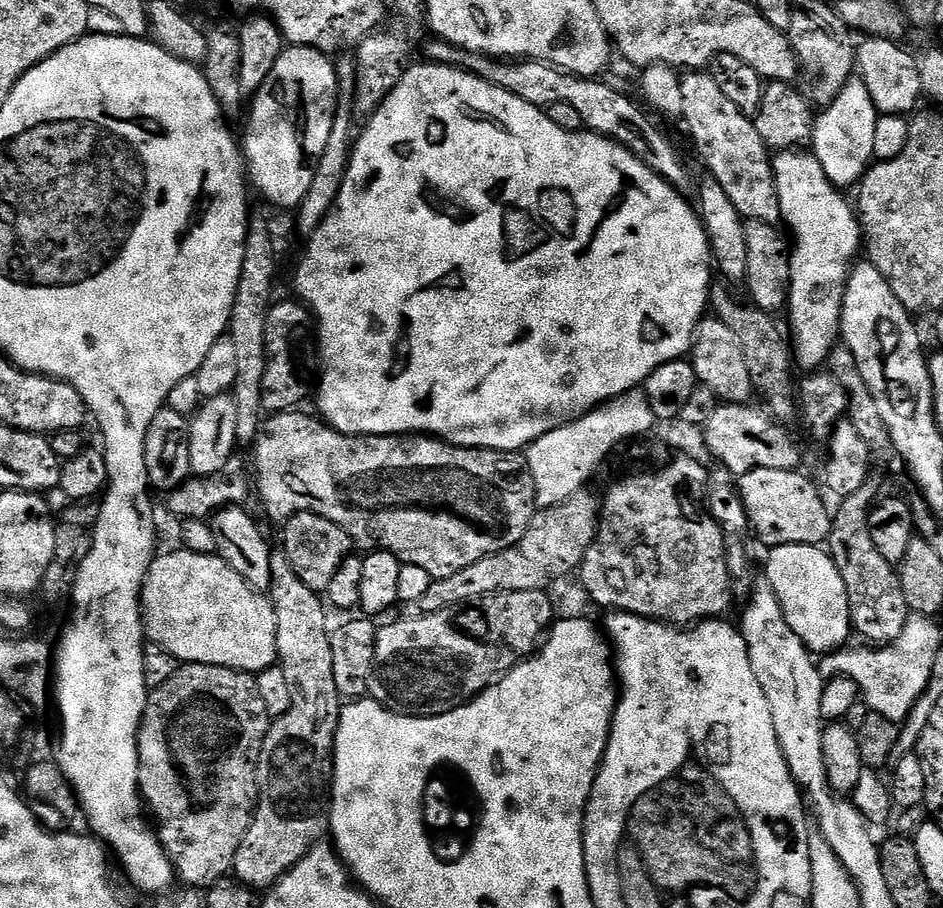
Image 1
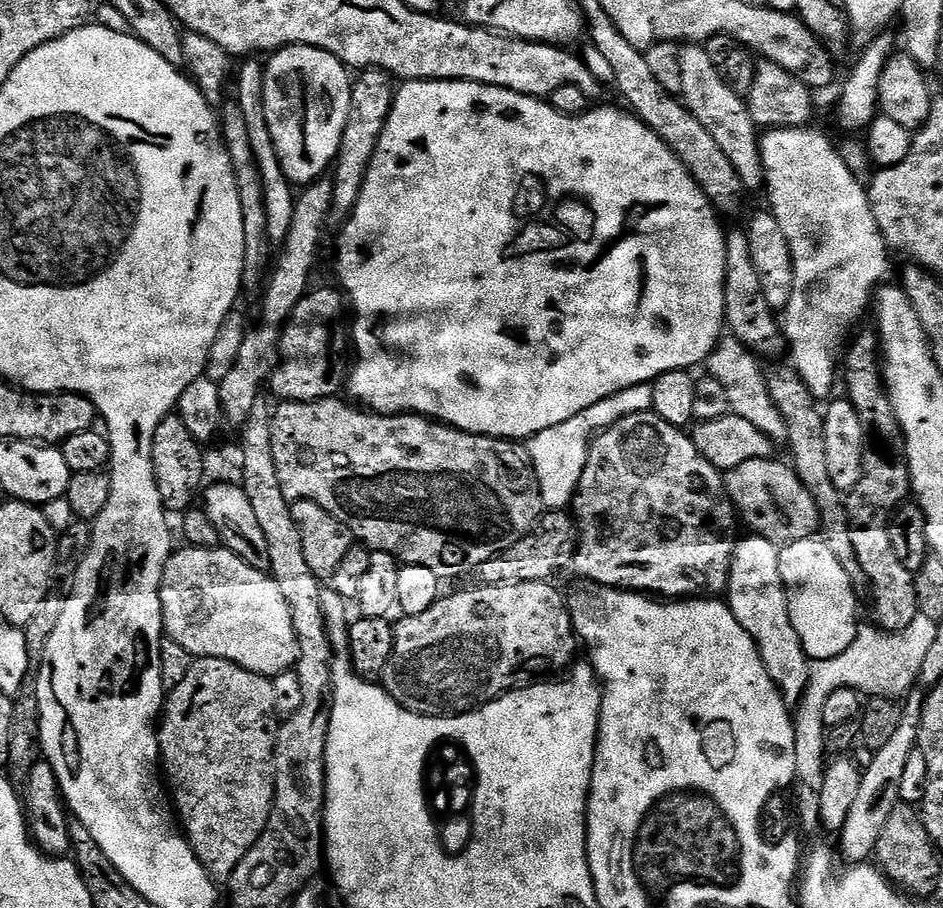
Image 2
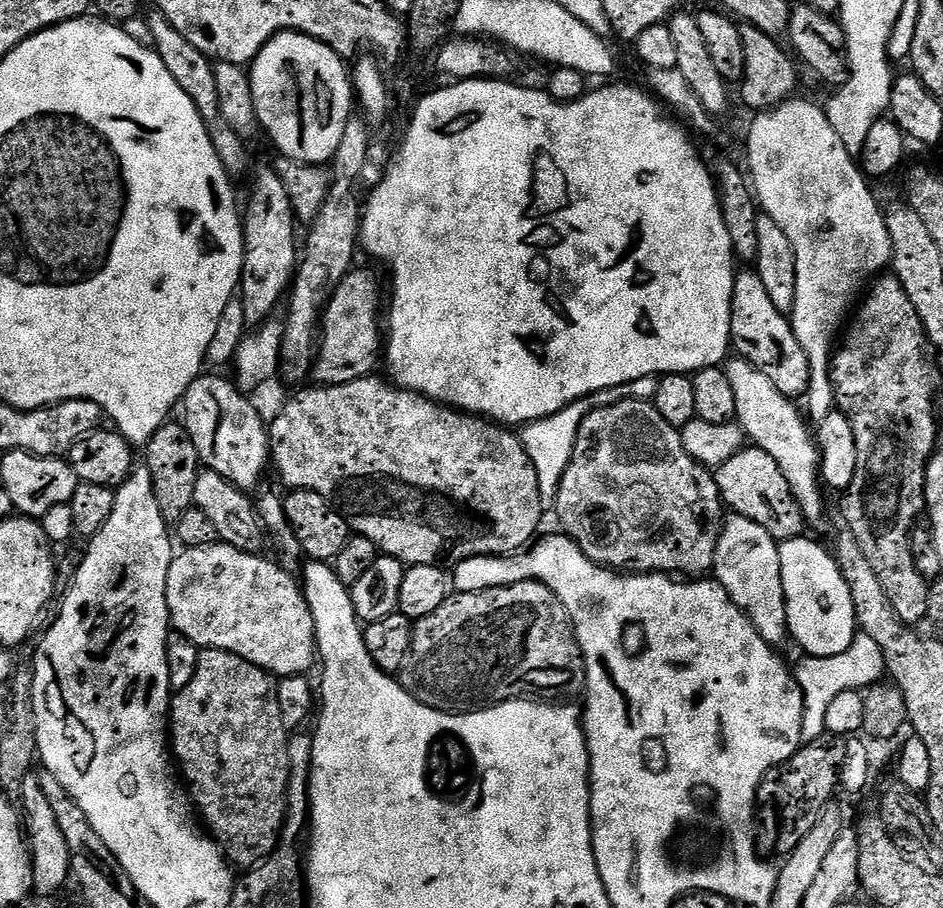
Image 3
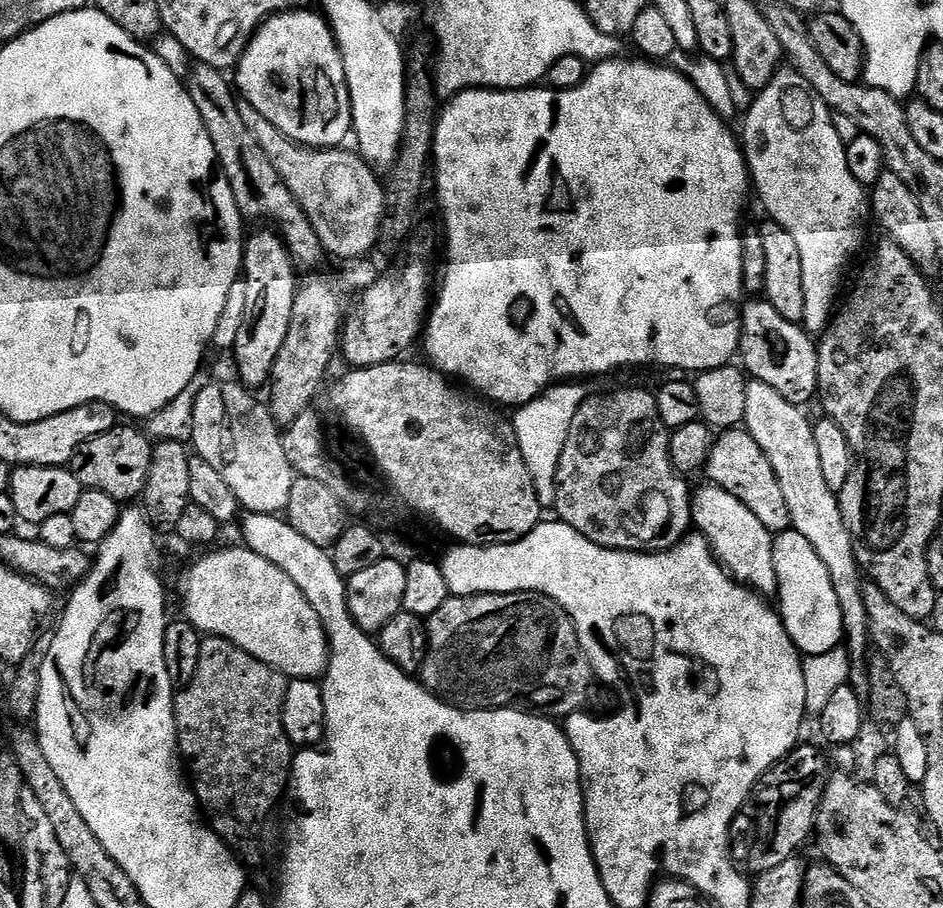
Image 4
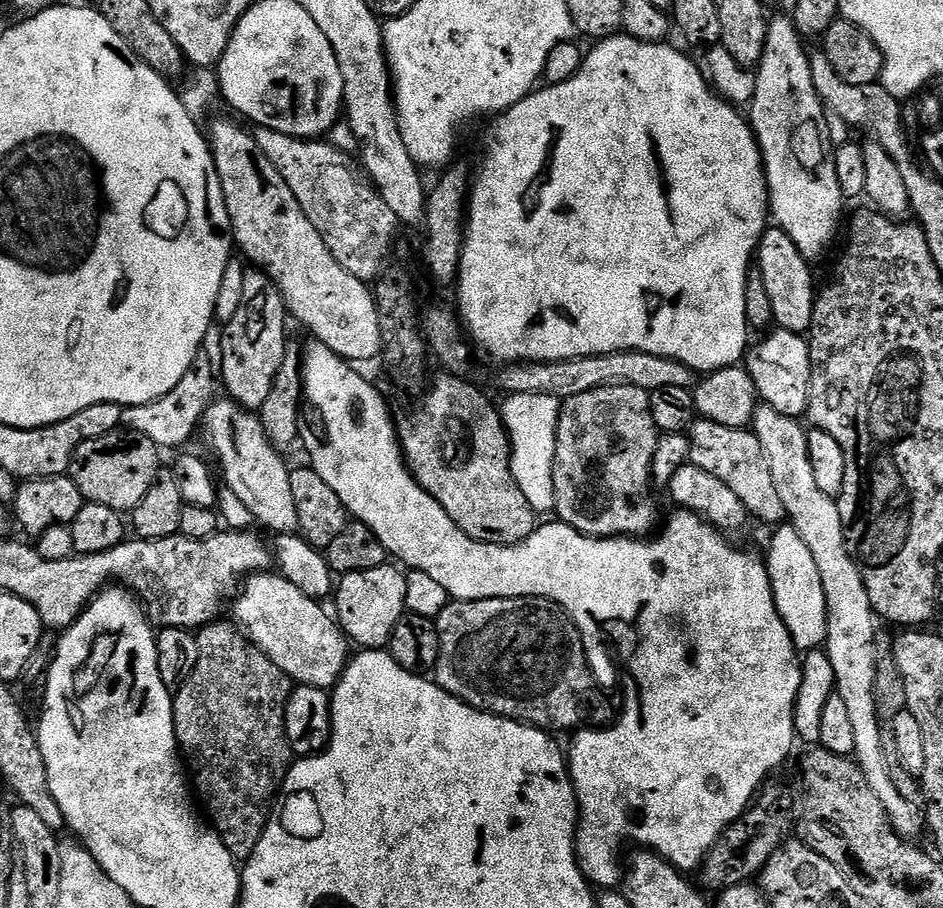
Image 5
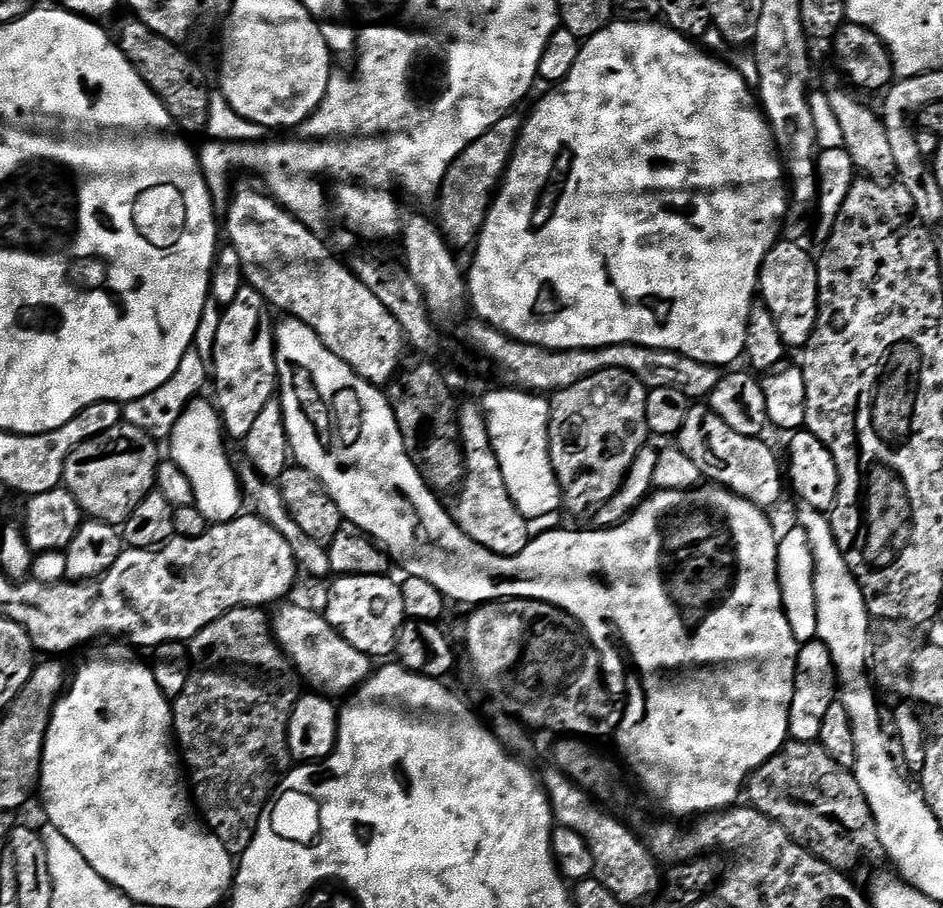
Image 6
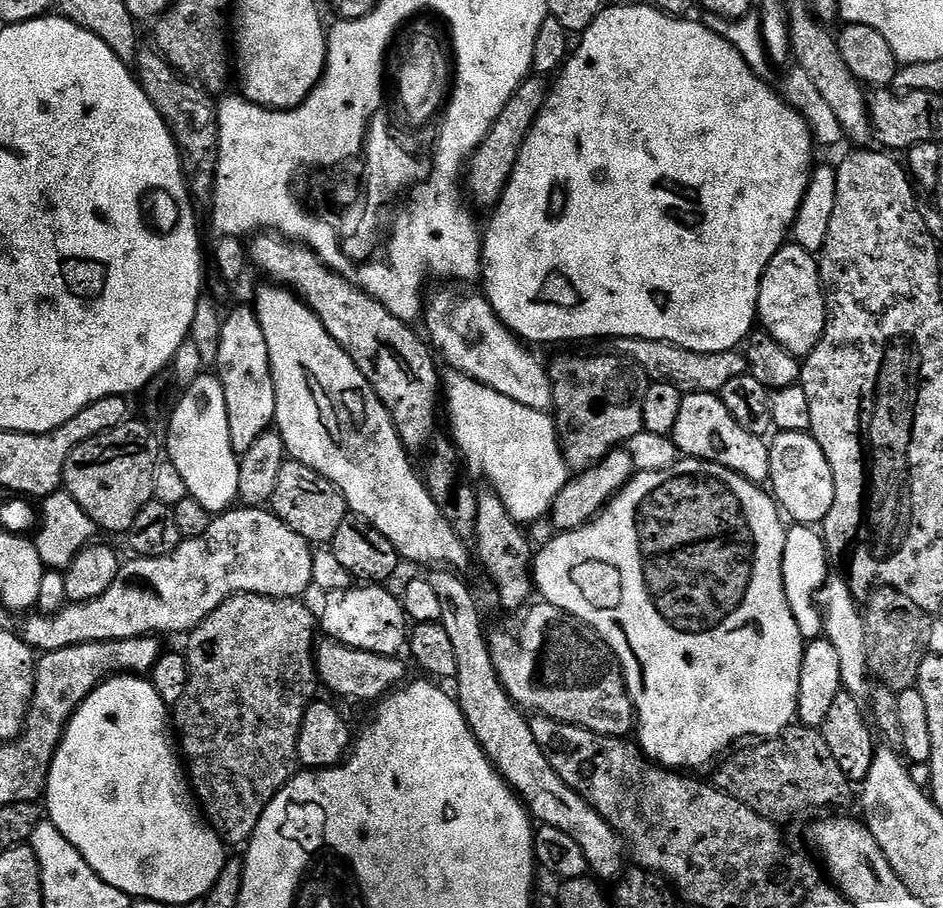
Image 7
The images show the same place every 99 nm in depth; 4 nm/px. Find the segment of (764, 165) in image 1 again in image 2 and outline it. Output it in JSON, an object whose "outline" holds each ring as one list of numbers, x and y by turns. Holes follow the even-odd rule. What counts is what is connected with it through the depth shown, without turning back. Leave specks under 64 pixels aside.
{"outline":[[688,42,680,48,678,67,682,70,682,90,678,93,679,99,688,107,690,114,706,126,707,132,718,142,722,154,730,158,734,170,738,170,738,178,742,178,745,189,763,189,764,167,760,157,760,136,756,124,750,118,750,110,745,97,734,94,722,77,714,62,710,62,710,54,706,54,703,46,696,42]]}

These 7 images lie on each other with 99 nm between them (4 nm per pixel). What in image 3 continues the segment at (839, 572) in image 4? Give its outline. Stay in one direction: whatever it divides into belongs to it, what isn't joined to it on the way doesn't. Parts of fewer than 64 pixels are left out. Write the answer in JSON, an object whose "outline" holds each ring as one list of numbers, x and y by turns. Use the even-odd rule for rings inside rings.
{"outline":[[729,359,723,365,723,369,724,373,730,378,730,390,734,394,734,406,736,407,736,420,740,427,743,428,745,437,755,447,760,448,766,454,770,454,770,458,774,458,774,462,778,462,778,470,782,470,782,475,786,477,786,482,790,482,790,490,802,510,805,521,809,525,818,523,824,516,824,496,820,493,820,488,822,489,820,449,816,446,813,433,810,431,801,409,799,412,792,405,795,403,789,397,784,396,782,390,778,390,778,386,774,386,774,382,770,382,770,378,766,378,766,374,759,372,748,360]]}

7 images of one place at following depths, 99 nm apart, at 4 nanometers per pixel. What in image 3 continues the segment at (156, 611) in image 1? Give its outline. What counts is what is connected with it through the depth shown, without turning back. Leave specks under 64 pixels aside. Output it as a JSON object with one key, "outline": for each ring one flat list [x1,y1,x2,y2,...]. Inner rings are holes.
{"outline":[[223,542,184,548,181,553,181,556,180,553,173,555,166,578,168,618,175,631,190,638,199,649,217,648,238,654,277,678,307,673,307,668,317,663,314,618,301,585,292,581,291,571,285,570,275,559,263,560,263,555,243,552]]}

